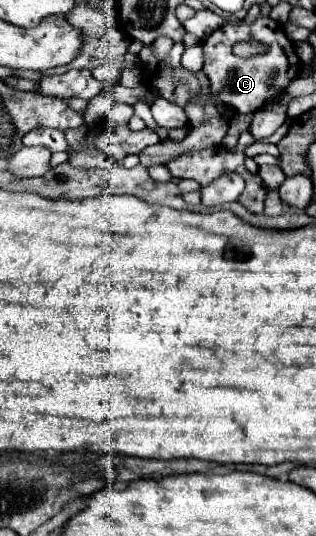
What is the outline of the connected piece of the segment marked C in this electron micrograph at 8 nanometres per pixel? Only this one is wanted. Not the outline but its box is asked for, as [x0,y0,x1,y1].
[202,16,300,112]

